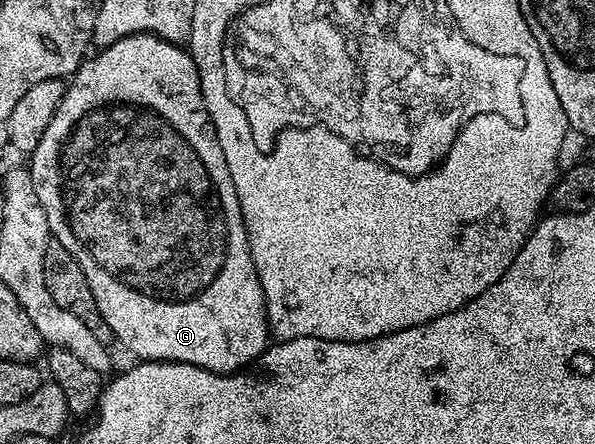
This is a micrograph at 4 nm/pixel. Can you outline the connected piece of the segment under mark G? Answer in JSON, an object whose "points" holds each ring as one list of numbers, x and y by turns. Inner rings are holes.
{"points":[[133,34,124,40,120,40,111,46,103,46,97,51,99,54,87,57,82,65,74,71,69,79,64,96,60,100,60,108,56,108,56,116,52,116,52,124,44,128,44,136,40,136,40,144,36,144,33,154,28,158,28,169,32,176,32,184,36,188,36,196,40,196,40,208,44,208,44,216,48,216,48,228,53,241,64,244,68,252,80,264,84,276,88,280,88,288,96,300,96,308,100,316,104,316,106,323,112,328,115,339,126,350,135,354,135,359,147,362,186,362,189,366,199,366,205,370,211,370,213,374,232,374,253,364,259,356,266,351,271,341,270,325,266,323,266,301,264,300,264,288,260,284,260,276,256,276,256,268,252,264,252,252,248,244,248,232,240,212,240,200,236,196,236,184,232,184,232,176,228,176,228,163,224,160,224,151,220,149,220,140,216,140,216,132,212,128,212,120,204,108,204,96,200,92,200,72,192,60,189,49,181,45,164,42,154,34]]}

